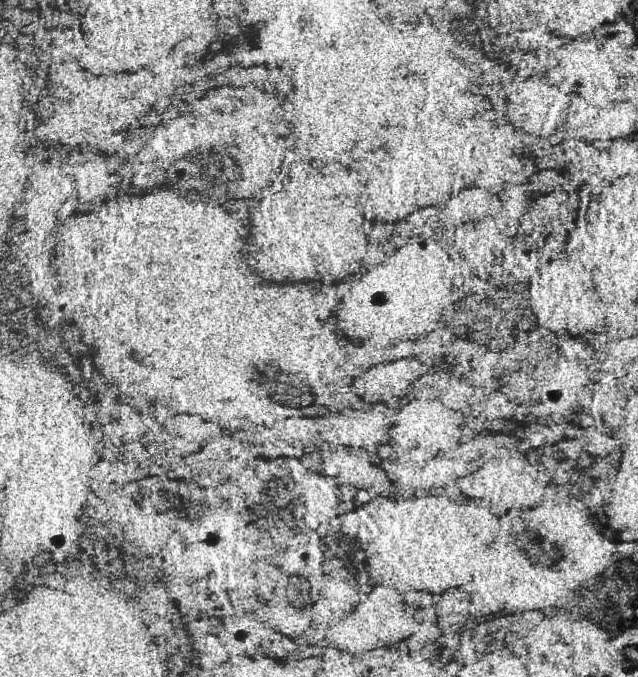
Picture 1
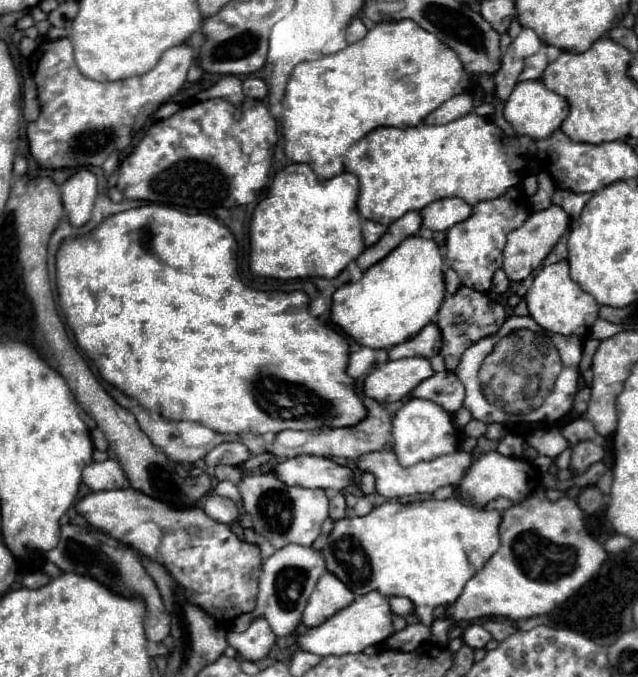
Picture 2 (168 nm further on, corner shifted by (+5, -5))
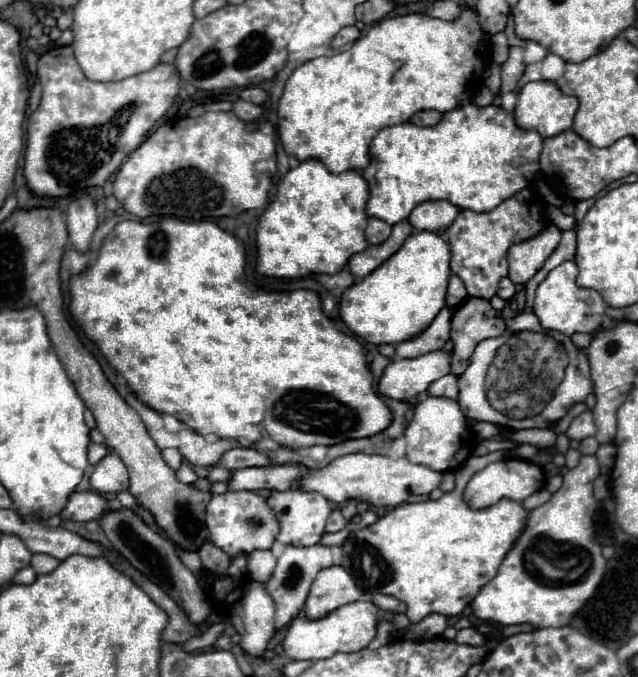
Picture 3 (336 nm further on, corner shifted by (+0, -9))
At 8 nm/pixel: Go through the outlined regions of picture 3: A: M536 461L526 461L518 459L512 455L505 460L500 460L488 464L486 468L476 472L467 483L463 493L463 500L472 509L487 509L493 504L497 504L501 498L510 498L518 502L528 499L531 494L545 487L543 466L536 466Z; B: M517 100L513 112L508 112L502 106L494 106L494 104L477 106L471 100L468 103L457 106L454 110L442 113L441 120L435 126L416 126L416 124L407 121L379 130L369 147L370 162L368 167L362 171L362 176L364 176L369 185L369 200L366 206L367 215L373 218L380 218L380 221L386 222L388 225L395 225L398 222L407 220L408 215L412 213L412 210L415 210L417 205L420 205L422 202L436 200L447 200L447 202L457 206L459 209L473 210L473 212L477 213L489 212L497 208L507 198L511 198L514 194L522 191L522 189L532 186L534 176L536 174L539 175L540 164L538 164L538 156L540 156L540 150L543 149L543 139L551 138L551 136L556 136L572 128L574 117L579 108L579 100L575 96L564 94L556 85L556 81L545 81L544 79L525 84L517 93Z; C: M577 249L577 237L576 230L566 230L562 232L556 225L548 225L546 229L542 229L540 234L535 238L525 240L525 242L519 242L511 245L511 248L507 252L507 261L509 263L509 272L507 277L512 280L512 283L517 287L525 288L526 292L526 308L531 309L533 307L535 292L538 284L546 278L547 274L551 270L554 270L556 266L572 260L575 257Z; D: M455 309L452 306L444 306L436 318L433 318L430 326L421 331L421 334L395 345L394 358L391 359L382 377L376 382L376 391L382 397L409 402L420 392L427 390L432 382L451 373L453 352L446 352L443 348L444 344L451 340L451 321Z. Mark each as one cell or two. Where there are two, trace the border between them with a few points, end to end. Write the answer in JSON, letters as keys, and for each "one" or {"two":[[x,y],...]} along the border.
{"A":"one","B":{"two":[[513,112],[515,121],[522,128],[533,129],[542,139]]},"C":{"two":[[563,232],[559,242],[546,258],[546,261],[523,285]]},"D":{"two":[[442,349],[434,349],[415,357],[394,358]]}}

